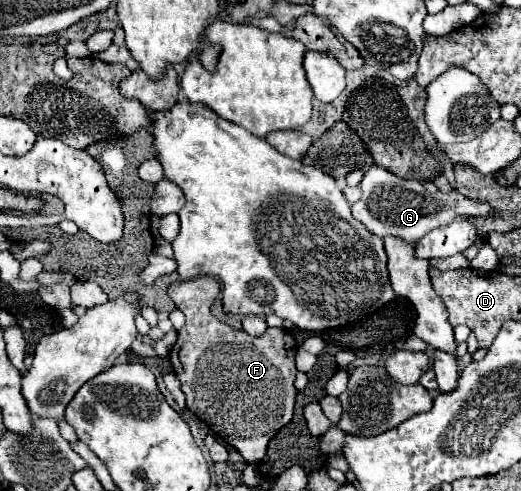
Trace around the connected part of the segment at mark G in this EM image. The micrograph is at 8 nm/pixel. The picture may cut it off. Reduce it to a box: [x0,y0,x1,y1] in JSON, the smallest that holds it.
[351,166,491,244]

